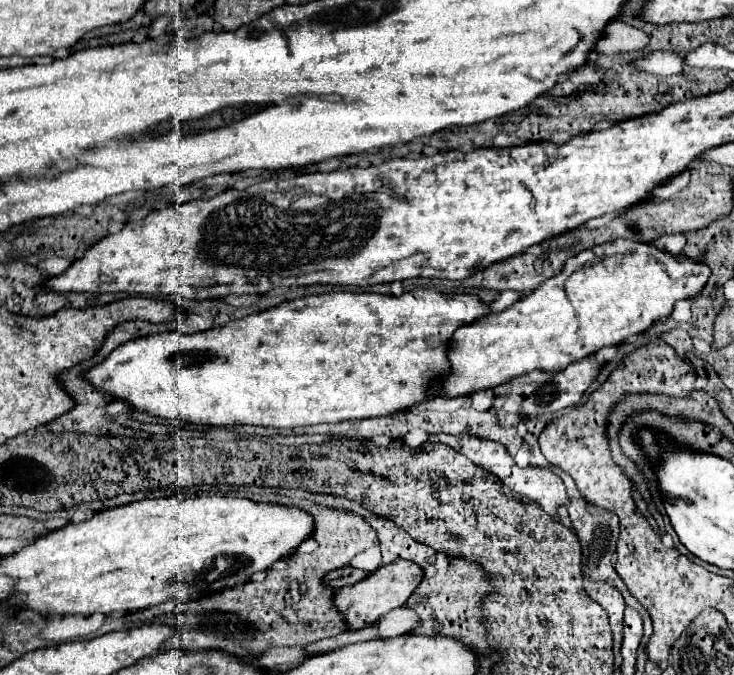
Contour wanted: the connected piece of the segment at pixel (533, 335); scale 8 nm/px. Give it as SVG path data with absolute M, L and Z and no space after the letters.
M615 240L611 244L601 244L585 250L569 258L557 276L545 280L521 302L499 314L489 314L487 318L461 326L449 344L449 362L453 368L445 378L441 394L443 398L451 398L495 388L535 368L559 372L565 366L579 362L581 358L587 358L605 346L617 346L625 338L649 330L657 320L669 318L679 300L691 300L703 292L709 276L711 270L703 262L693 262L689 258L683 260L681 256L673 256L645 242Z

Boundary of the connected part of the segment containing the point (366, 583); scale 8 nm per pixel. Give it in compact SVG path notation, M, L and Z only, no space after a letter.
M395 560L395 562L385 564L385 566L377 568L375 572L371 572L365 580L361 580L357 584L351 584L351 586L343 586L341 590L337 590L335 606L347 618L347 624L349 624L351 630L373 626L389 610L403 606L405 600L413 594L413 590L421 584L423 576L425 576L425 572L415 562Z

